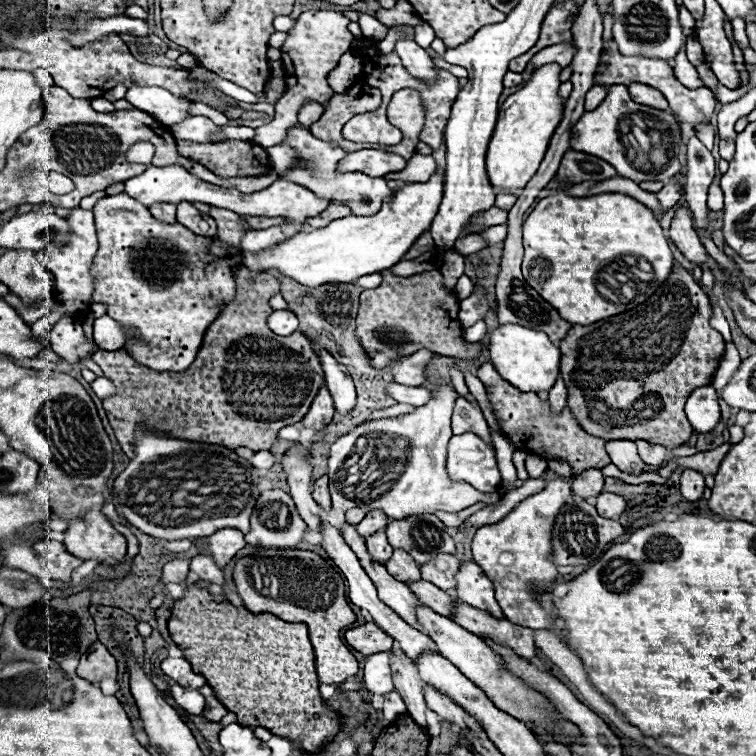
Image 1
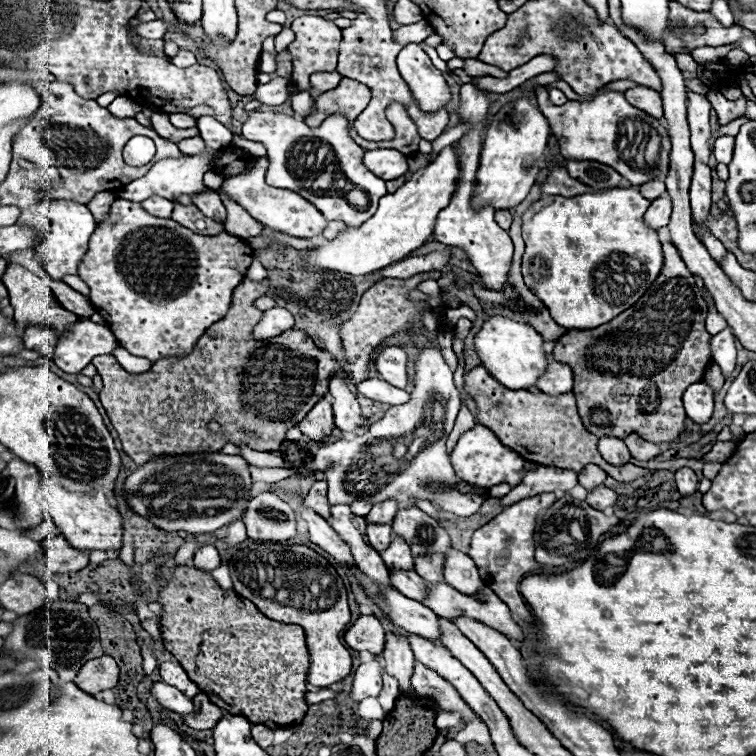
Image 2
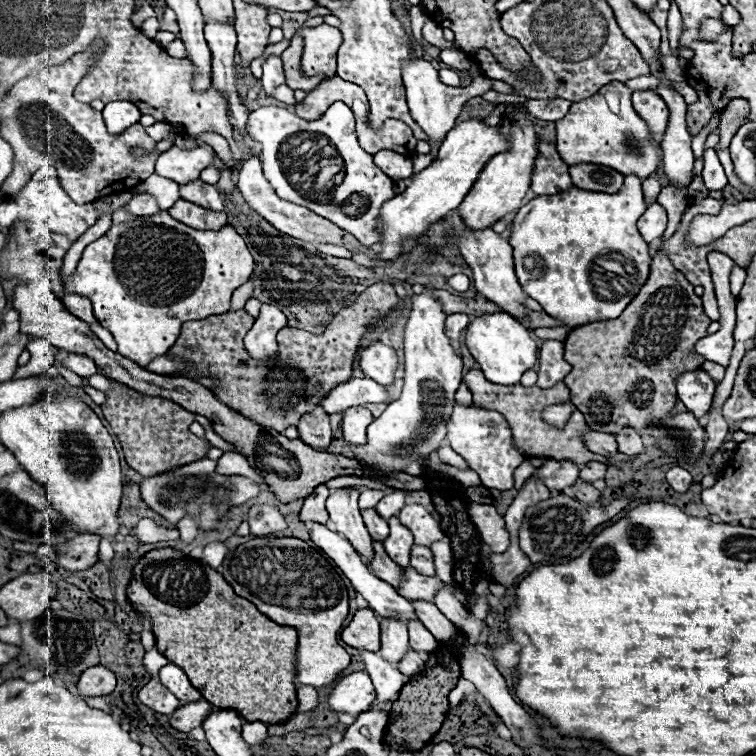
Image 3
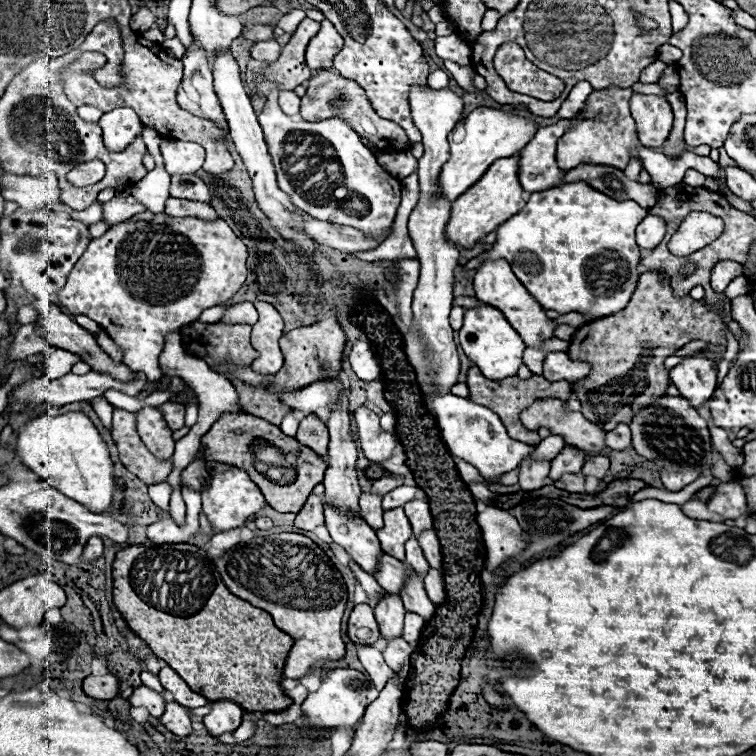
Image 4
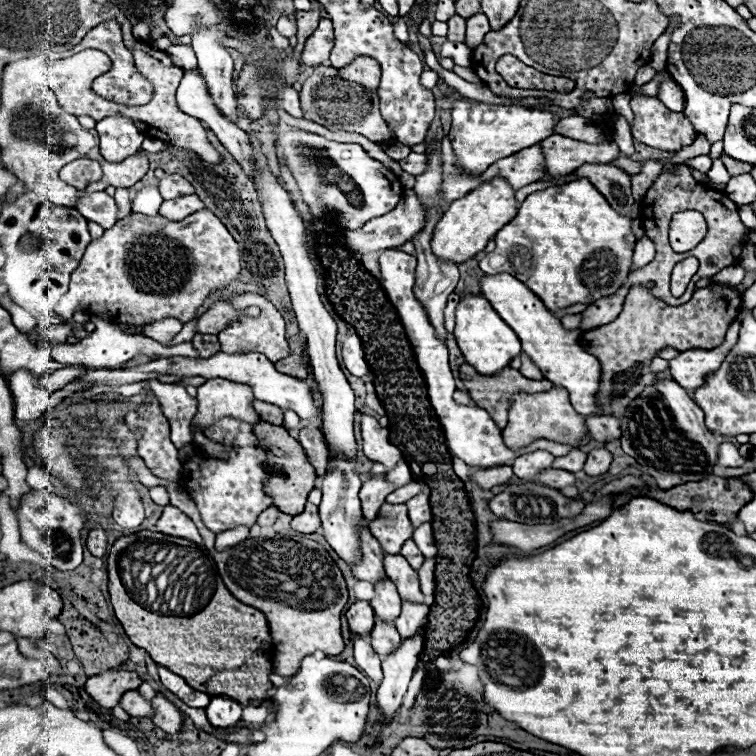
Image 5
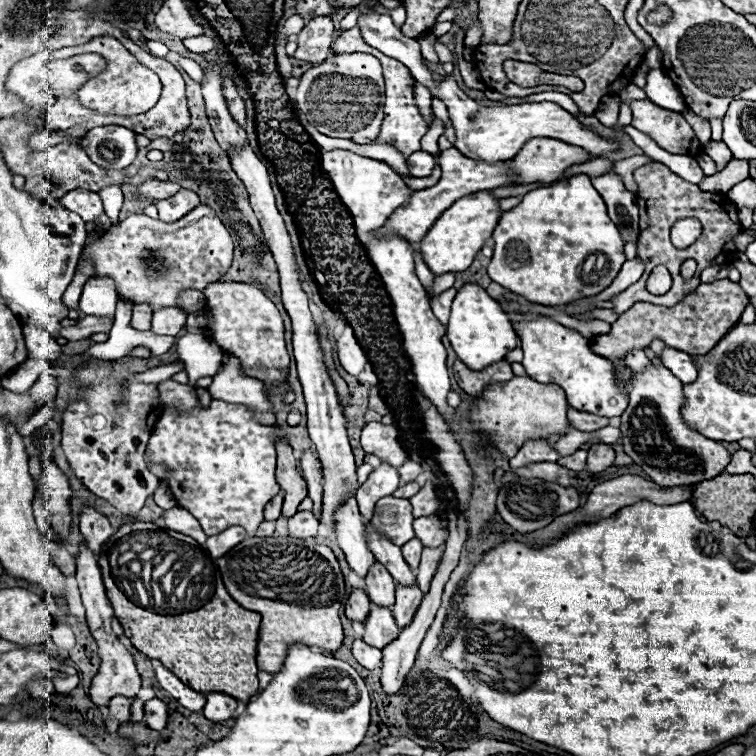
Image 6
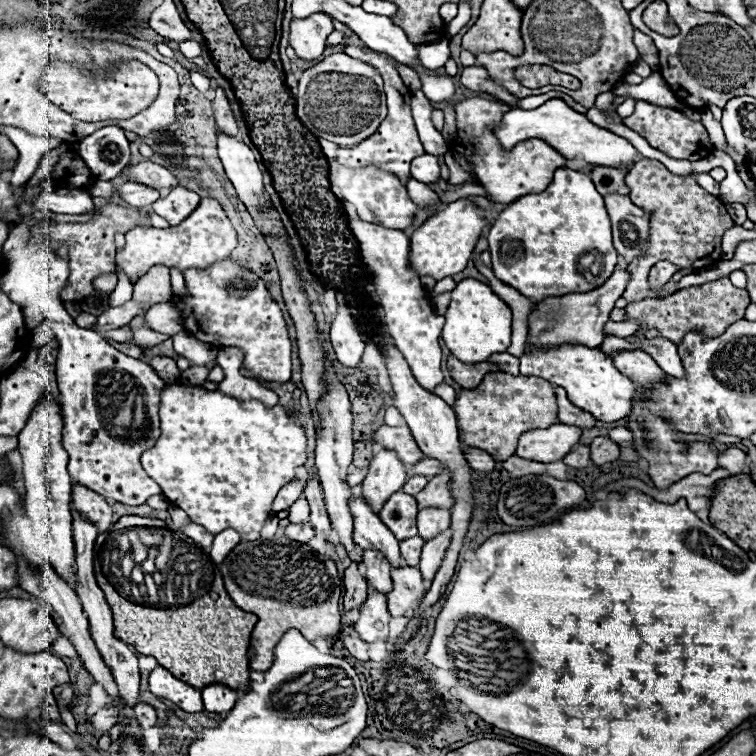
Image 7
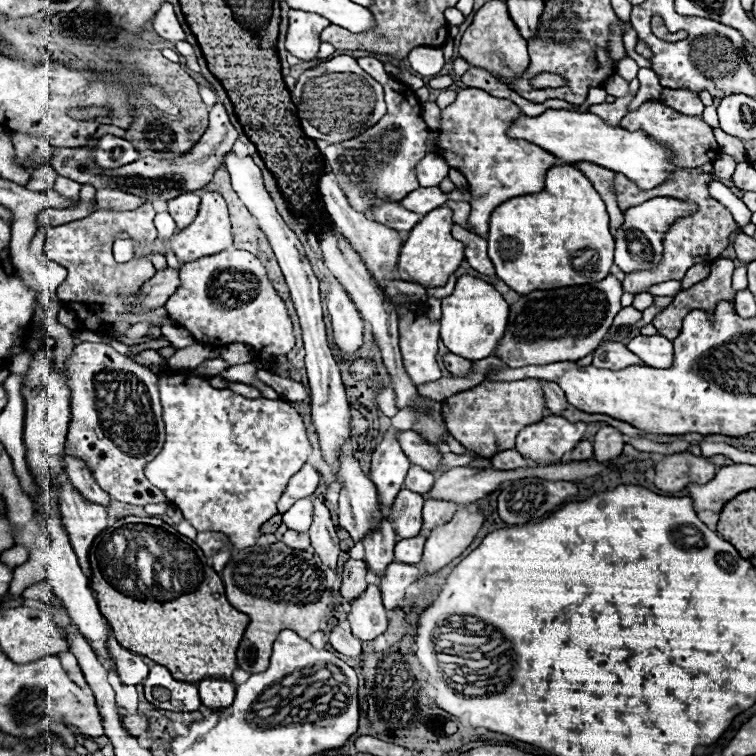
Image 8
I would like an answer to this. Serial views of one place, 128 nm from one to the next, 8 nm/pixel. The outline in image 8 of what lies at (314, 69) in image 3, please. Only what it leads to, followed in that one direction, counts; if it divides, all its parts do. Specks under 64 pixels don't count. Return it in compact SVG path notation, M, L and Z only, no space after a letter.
M290 10L288 18L290 26L286 36L286 50L300 60L316 58L320 48L320 34L330 26L330 22L324 16L300 10Z

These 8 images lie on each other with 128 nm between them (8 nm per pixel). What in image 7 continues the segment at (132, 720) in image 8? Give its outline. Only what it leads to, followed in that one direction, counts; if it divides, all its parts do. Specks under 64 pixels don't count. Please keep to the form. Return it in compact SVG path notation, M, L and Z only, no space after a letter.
M138 702L136 706L134 706L134 712L136 712L136 718L138 718L138 722L140 722L140 726L146 730L146 728L152 728L154 724L156 724L156 720L158 720L158 714L156 714L156 710L150 706L150 704L142 704L142 702Z

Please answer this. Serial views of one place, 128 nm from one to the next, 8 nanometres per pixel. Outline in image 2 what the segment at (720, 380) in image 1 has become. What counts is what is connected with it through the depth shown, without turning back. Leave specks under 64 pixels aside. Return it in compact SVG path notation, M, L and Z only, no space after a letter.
M730 328L712 336L712 358L720 366L724 378L728 378L736 368L736 346Z

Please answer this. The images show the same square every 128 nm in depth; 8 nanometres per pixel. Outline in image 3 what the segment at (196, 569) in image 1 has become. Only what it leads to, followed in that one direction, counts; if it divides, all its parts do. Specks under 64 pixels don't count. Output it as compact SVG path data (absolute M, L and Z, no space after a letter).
M210 542L202 552L202 562L206 562L212 568L218 568L226 556L224 542Z

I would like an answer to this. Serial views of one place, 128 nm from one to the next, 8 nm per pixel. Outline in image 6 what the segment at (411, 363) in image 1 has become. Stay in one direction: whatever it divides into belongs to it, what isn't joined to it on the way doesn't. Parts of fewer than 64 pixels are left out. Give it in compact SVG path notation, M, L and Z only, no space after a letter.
M346 326L344 334L336 340L336 346L338 346L338 358L340 358L342 368L348 374L358 376L364 370L364 362L368 362L368 356L364 352L362 344L358 342L358 338L354 338L352 328Z

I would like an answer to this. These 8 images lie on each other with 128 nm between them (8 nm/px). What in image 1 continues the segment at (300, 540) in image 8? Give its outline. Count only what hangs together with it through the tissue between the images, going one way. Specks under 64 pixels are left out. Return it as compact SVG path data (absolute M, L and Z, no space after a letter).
M320 476L312 486L314 500L324 508L330 510L330 492L328 492L328 476Z

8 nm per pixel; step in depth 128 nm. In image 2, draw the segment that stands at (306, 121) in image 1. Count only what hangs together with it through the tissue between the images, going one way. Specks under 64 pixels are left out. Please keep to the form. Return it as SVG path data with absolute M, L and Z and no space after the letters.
M298 92L298 98L292 98L292 108L294 108L296 116L306 118L314 110L314 98L308 92Z

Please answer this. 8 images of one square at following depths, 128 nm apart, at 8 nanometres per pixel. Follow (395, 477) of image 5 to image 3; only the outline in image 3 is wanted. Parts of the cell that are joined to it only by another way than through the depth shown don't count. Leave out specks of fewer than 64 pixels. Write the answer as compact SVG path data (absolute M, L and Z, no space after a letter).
M364 490L358 498L358 504L360 504L360 510L368 510L368 508L374 508L376 502L384 496L386 492L382 490Z

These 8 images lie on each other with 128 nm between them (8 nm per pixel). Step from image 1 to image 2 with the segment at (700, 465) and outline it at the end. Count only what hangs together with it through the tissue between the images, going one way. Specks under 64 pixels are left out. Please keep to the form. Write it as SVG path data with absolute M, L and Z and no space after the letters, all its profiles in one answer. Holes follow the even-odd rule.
M476 366L474 370L470 370L464 376L464 382L466 382L466 390L474 396L478 404L478 422L488 426L500 438L500 442L510 446L524 460L546 464L546 466L560 466L560 468L576 470L576 472L580 472L586 464L596 464L620 482L632 482L640 476L652 474L652 470L640 468L634 464L616 468L604 462L604 458L598 452L600 438L590 434L582 426L572 392L554 398L548 394L536 396L528 390L510 390L502 386L500 382L496 382L496 378L492 378L484 366ZM716 442L716 444L712 446L712 450L710 450L708 454L704 454L702 460L704 460L704 462L720 462L720 464L724 464L724 462L732 456L734 448L736 448L734 442Z

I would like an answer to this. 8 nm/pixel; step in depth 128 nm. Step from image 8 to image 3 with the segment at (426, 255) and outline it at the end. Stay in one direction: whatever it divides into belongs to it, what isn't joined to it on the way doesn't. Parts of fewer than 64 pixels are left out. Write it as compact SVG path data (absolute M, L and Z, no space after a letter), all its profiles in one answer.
M524 110L508 112L502 118L502 122L498 124L498 130L502 134L506 134L506 138L510 140L510 148L506 152L494 154L484 164L474 186L470 188L470 192L466 194L462 204L458 206L460 216L474 230L488 228L494 222L498 222L502 216L506 216L508 212L516 212L522 206L522 198L530 190L532 170L534 170L534 162L538 158L538 138L540 138L540 134L536 130L536 124L532 124L528 120L528 114Z

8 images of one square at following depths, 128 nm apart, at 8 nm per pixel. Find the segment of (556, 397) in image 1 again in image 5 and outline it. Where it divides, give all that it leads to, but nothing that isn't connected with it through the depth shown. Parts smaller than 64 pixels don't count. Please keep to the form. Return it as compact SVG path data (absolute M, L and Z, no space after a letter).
M494 274L484 276L480 280L480 294L494 306L494 310L504 318L504 322L518 334L522 340L522 350L536 362L536 366L542 370L544 378L554 382L556 386L564 386L570 392L572 406L588 416L590 412L596 414L594 394L600 384L600 362L584 352L578 344L578 338L582 330L568 332L562 328L560 320L552 316L552 312L528 290L520 280L512 278L510 274Z

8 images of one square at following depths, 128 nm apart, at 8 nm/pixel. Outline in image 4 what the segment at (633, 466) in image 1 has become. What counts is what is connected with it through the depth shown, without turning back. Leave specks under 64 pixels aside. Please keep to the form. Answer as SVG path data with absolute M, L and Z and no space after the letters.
M546 398L534 402L528 410L520 414L520 420L528 430L538 430L542 426L548 426L552 434L562 436L566 444L572 444L584 452L594 452L594 454L602 452L606 448L604 430L588 422L580 412L564 410L564 404L566 402L558 398Z

